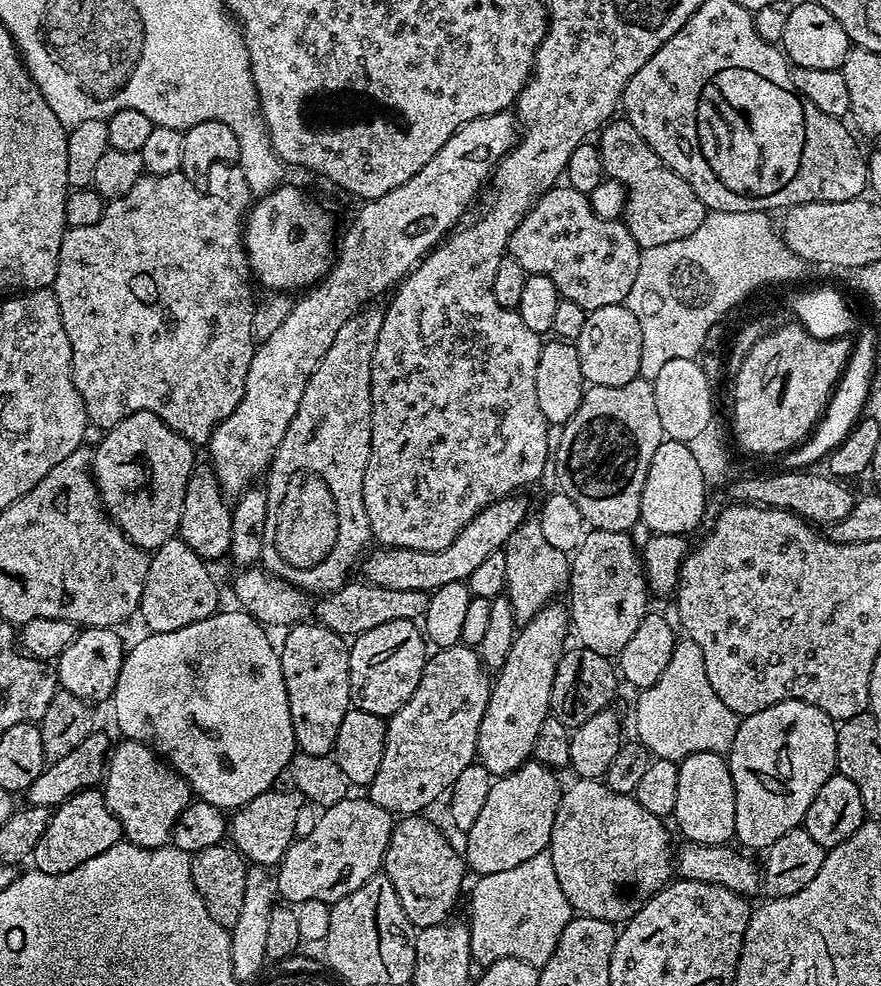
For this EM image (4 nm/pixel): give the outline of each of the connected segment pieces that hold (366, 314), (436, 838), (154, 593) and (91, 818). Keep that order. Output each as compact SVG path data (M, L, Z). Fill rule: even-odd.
M376 306L357 312L334 334L330 350L326 350L310 382L306 382L306 394L298 402L298 414L286 426L286 434L266 473L268 505L260 560L272 575L309 594L327 594L343 588L350 580L348 571L361 563L370 544L362 478L370 458L372 355L384 321L383 311L372 307Z
M424 814L405 816L393 823L382 865L383 871L392 880L394 890L398 890L398 902L402 902L406 918L410 918L416 930L445 923L451 917L448 915L460 896L466 873L463 855L452 849L451 842L426 817ZM420 848L424 849L420 852Z
M179 538L167 540L151 553L138 609L139 619L144 619L149 633L182 630L182 626L190 626L218 611L216 603L220 600L220 592L208 568L211 567L206 561Z
M86 788L75 792L49 815L46 830L42 838L38 838L30 860L36 863L33 864L35 871L62 874L66 870L74 870L74 866L82 866L82 862L89 858L98 858L102 850L110 850L110 846L121 843L121 840L120 823L106 806L103 791Z

